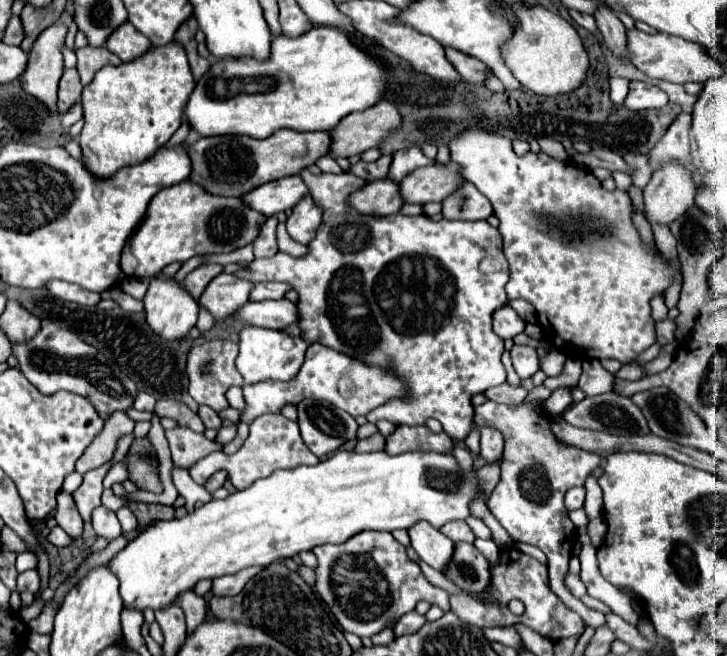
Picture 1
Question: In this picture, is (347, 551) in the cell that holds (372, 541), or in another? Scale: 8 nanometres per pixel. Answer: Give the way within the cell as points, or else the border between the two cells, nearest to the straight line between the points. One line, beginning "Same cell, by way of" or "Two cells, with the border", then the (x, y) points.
Same cell, by way of (364, 548), (358, 548)

